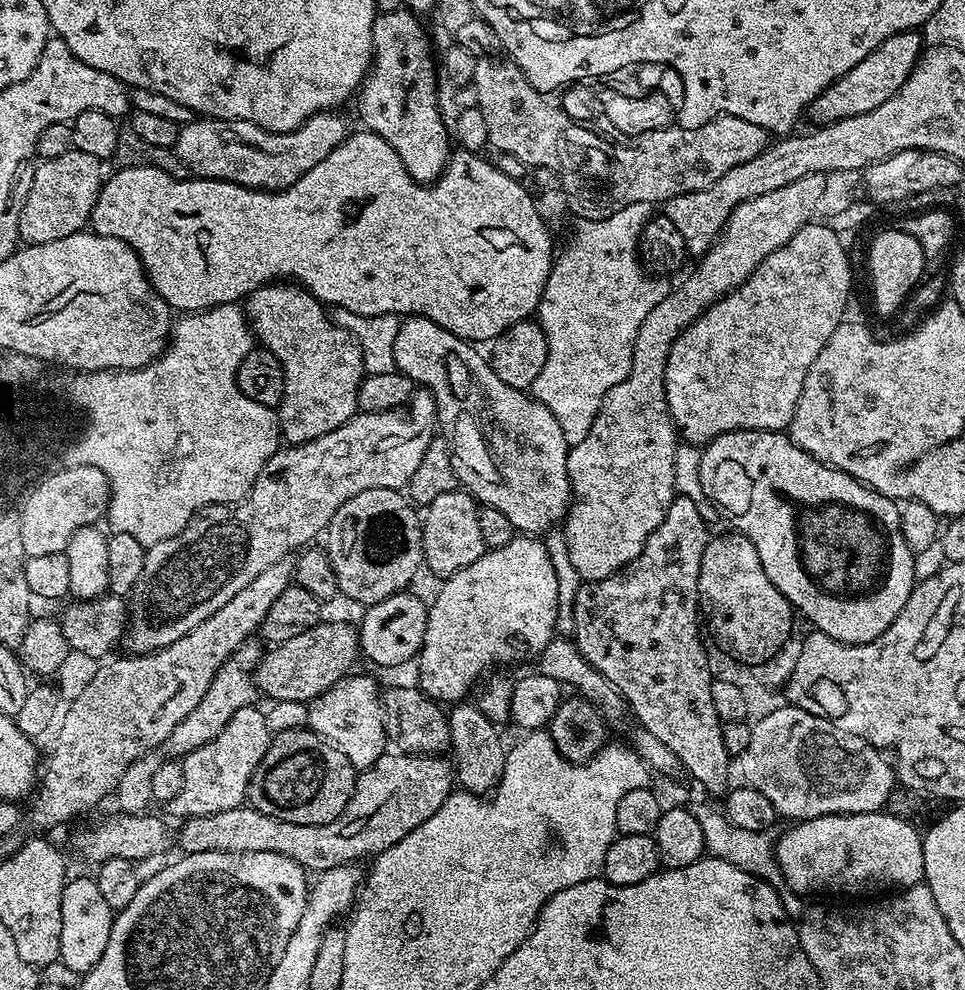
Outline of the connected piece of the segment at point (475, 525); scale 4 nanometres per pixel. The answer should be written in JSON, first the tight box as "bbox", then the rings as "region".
{"bbox":[422,490,486,578],"region":[[[464,490],[442,494],[439,498],[434,498],[434,502],[427,504],[425,512],[428,513],[425,514],[424,520],[422,516],[422,536],[424,532],[422,560],[426,568],[437,572],[440,578],[447,578],[458,570],[478,562],[478,558],[486,551],[479,510],[481,511],[475,495]]]}

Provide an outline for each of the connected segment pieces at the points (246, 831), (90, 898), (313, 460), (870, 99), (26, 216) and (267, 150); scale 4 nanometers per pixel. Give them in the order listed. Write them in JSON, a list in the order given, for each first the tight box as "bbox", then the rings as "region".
[{"bbox":[180,754,454,874],"region":[[[385,754],[370,768],[365,768],[356,777],[356,789],[344,812],[334,818],[334,822],[325,824],[295,824],[281,820],[275,815],[267,816],[256,808],[241,806],[221,812],[207,812],[205,816],[189,815],[188,821],[180,828],[180,844],[185,853],[190,852],[273,852],[283,856],[294,856],[305,870],[319,874],[343,864],[363,861],[363,856],[382,854],[393,848],[410,830],[422,826],[430,814],[434,814],[446,802],[454,788],[454,772],[448,764],[436,754]]]},{"bbox":[59,875,114,974],"region":[[[90,875],[80,876],[77,880],[69,879],[62,890],[62,930],[60,931],[60,958],[59,963],[65,964],[75,974],[89,972],[102,958],[106,944],[110,942],[110,930],[114,919],[114,911],[102,896],[97,881]]]},{"bbox":[127,390,436,656],"region":[[[427,390],[420,391],[417,391],[413,395],[410,401],[412,409],[409,412],[400,412],[404,410],[360,410],[357,411],[355,416],[350,417],[345,424],[338,426],[338,430],[330,430],[326,434],[315,436],[312,440],[296,442],[291,446],[282,446],[268,459],[266,466],[260,472],[260,476],[252,483],[252,491],[247,498],[241,500],[235,506],[227,504],[211,505],[203,509],[174,538],[166,538],[162,542],[151,545],[145,554],[145,564],[142,566],[140,580],[137,581],[136,587],[131,591],[130,603],[127,605],[130,621],[130,640],[132,636],[132,644],[136,647],[135,651],[142,656],[150,655],[161,651],[174,642],[178,642],[178,638],[186,638],[186,634],[190,634],[190,630],[194,630],[194,626],[198,626],[206,618],[210,618],[210,614],[214,614],[222,606],[226,606],[226,602],[230,602],[230,598],[234,598],[234,594],[238,594],[238,590],[242,590],[250,581],[258,578],[258,574],[262,574],[262,570],[281,563],[284,560],[283,556],[287,552],[292,552],[298,547],[298,549],[301,549],[303,546],[311,545],[313,543],[311,540],[319,532],[321,535],[327,529],[328,523],[336,517],[336,512],[339,508],[347,500],[354,498],[354,494],[362,494],[366,490],[374,490],[375,488],[387,488],[389,490],[395,490],[395,488],[403,489],[414,474],[414,470],[418,470],[418,462],[422,462],[422,454],[426,454],[426,446],[431,442],[434,435],[436,399],[432,397],[431,392]]]},{"bbox":[806,31,922,125],"region":[[[919,31],[899,32],[886,38],[886,42],[882,42],[870,54],[866,54],[862,62],[846,70],[814,97],[806,109],[807,115],[812,115],[817,125],[832,124],[835,120],[866,114],[874,110],[874,106],[882,106],[882,102],[886,102],[886,98],[890,98],[906,82],[921,55],[922,36]]]},{"bbox":[18,150,106,245],"region":[[[71,150],[39,163],[24,196],[24,205],[18,208],[18,236],[25,245],[54,242],[85,231],[106,179],[105,165],[94,154]]]},{"bbox":[175,110,349,192],"region":[[[332,110],[317,112],[292,132],[268,132],[262,126],[245,120],[193,118],[191,122],[181,127],[175,150],[182,158],[185,169],[192,171],[193,168],[196,171],[193,173],[197,177],[206,180],[225,180],[238,186],[258,188],[265,192],[282,192],[285,188],[294,186],[298,178],[314,170],[314,166],[318,166],[318,162],[322,162],[322,158],[326,158],[326,154],[330,154],[330,150],[334,150],[349,135],[343,118],[336,115],[340,114]]]}]

